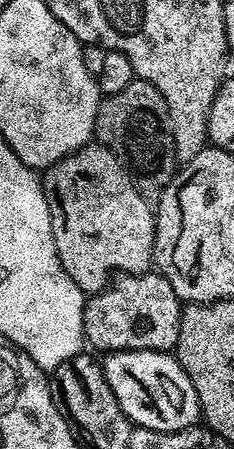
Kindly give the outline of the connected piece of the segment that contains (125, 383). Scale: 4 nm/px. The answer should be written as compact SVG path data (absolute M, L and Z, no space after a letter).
M130 350L109 352L103 357L104 377L118 398L118 406L138 428L155 432L181 432L201 419L198 394L182 366L171 351Z

